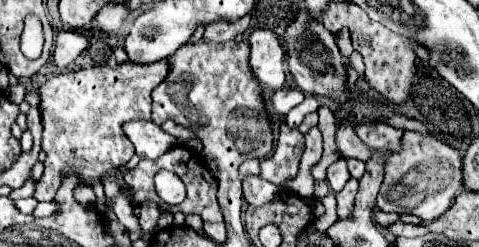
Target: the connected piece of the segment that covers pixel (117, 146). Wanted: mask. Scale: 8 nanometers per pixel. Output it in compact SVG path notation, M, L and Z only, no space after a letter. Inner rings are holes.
M160 60L156 64L132 64L132 62L122 62L114 68L110 68L106 64L106 68L88 68L88 70L80 70L82 74L86 72L94 72L92 78L96 80L48 80L42 88L40 88L40 114L42 114L42 126L44 126L44 134L42 134L42 150L46 152L46 160L44 160L44 174L38 180L36 188L34 188L34 198L38 202L50 202L60 186L60 174L66 170L76 170L82 180L90 182L96 178L106 176L112 170L122 168L132 156L134 156L134 148L132 142L128 142L128 138L122 132L122 126L130 120L150 120L150 94L152 88L156 88L164 76L168 76L168 60Z

